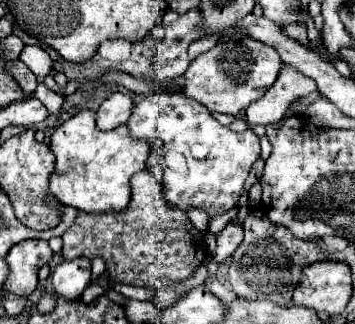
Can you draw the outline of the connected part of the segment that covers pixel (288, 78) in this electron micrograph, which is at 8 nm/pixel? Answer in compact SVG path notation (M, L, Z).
M291 65L283 67L277 81L271 85L271 89L257 99L255 103L251 103L245 111L245 119L249 123L249 127L253 129L255 125L267 125L267 123L275 123L277 119L283 119L283 115L287 113L289 105L303 97L313 93L315 81L307 79L307 75L299 75L299 71L295 71Z

